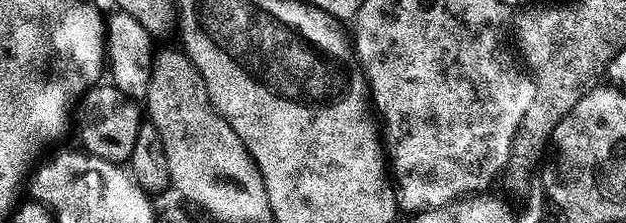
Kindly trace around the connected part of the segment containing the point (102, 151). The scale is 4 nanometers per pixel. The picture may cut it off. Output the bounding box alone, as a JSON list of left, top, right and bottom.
[76,83,144,163]

